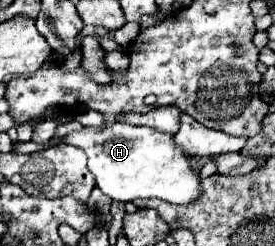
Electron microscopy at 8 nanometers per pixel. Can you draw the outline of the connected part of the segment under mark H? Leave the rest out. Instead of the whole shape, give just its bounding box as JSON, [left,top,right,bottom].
[64,123,204,205]

